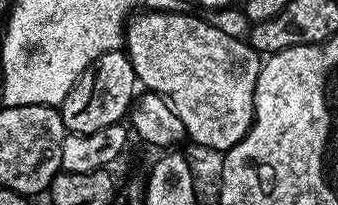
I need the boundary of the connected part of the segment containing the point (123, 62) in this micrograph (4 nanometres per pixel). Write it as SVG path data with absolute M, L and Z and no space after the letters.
M125 52L100 55L81 73L64 103L60 106L62 122L67 133L91 133L100 131L100 127L119 124L129 114L136 100L136 78L134 68Z

